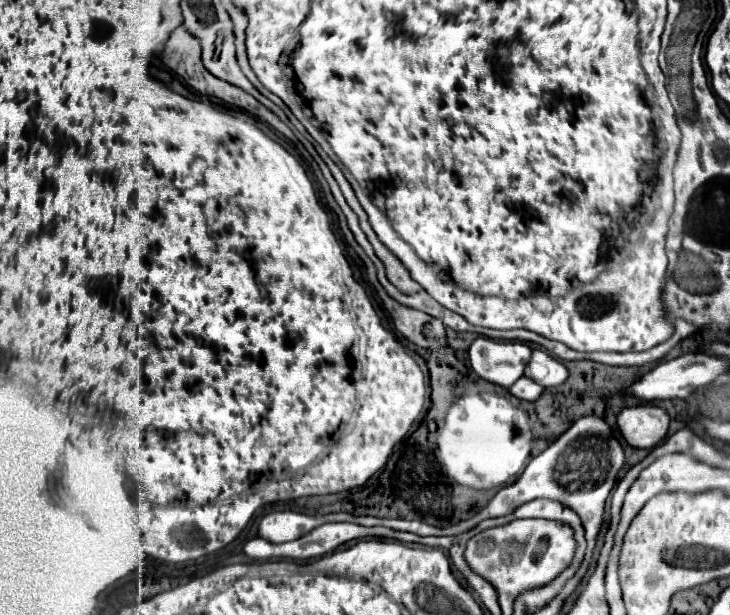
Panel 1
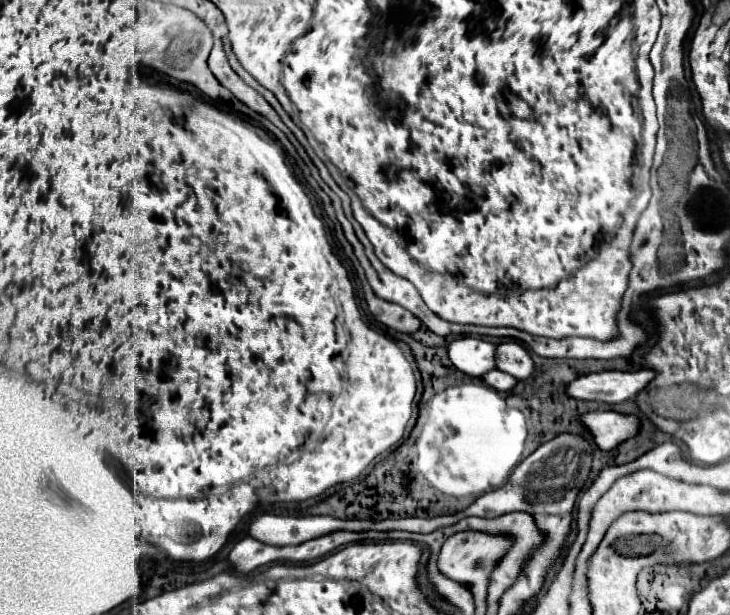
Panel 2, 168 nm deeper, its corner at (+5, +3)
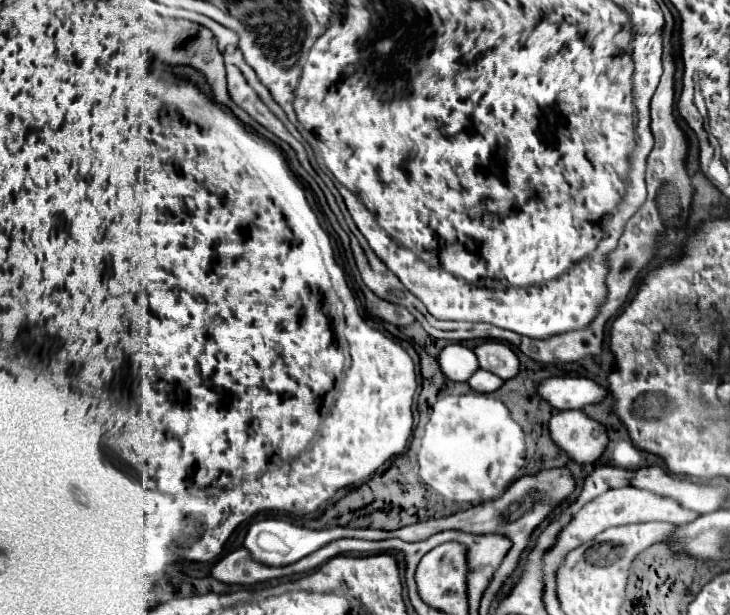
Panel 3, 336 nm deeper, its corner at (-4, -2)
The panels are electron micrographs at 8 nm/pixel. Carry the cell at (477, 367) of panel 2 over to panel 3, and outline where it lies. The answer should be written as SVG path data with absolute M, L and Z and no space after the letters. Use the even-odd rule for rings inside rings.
M448 344L436 356L440 372L452 382L464 382L478 370L478 360L474 352L462 344Z

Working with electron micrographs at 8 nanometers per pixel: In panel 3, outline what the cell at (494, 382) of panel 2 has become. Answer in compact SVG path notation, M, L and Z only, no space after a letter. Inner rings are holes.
M478 368L466 382L476 392L494 392L494 390L498 390L498 386L504 384L502 378L498 378L496 374L490 374L488 370L482 370L482 368Z

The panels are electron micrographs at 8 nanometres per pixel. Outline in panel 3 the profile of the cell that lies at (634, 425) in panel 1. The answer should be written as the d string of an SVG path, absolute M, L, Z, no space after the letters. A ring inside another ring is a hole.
M580 410L552 414L548 420L548 430L552 442L578 464L596 462L608 444L604 426Z

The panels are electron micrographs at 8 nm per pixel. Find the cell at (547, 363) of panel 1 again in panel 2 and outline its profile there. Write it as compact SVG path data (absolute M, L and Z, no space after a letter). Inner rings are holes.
M503 343L497 349L497 367L499 371L505 371L517 377L519 381L525 381L531 377L535 369L535 361L521 343Z

